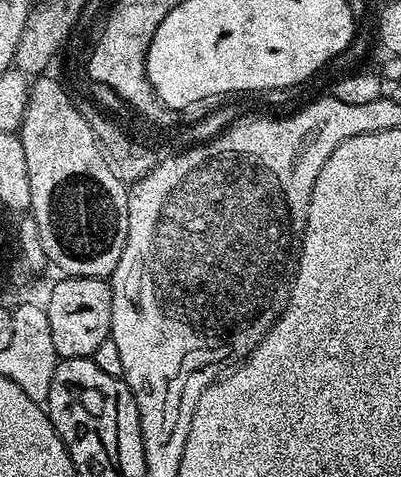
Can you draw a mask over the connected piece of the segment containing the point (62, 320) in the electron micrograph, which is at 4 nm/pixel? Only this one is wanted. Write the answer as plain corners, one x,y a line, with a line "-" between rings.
66,277
53,285
49,301
44,302
47,323
51,323
51,339
58,358
92,357
99,343
111,337
111,299
113,286
99,277

